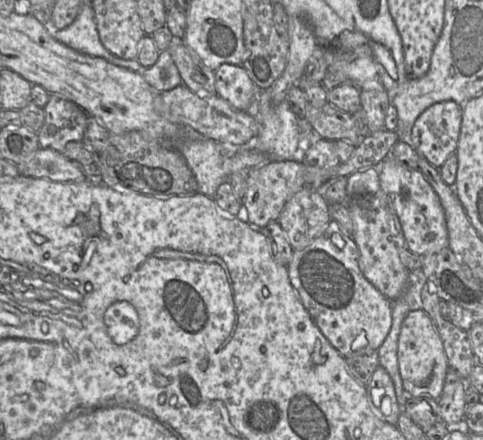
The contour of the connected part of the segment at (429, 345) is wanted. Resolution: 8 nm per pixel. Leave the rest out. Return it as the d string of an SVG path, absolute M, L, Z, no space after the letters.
M414 310L404 319L398 338L398 363L403 388L408 396L439 399L449 370L443 342L424 310Z

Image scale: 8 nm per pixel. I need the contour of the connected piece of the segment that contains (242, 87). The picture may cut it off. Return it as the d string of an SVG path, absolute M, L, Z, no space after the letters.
M229 63L221 64L215 73L216 94L233 108L255 115L258 111L260 89L244 68Z

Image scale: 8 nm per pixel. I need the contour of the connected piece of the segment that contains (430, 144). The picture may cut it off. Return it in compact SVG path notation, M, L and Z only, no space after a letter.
M442 101L428 107L416 119L411 144L430 164L440 168L457 149L462 122L462 105Z

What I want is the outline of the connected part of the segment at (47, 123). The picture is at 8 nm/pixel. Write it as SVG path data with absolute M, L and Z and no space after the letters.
M50 94L43 107L45 120L37 132L40 148L62 152L66 144L82 141L88 114L73 101Z

